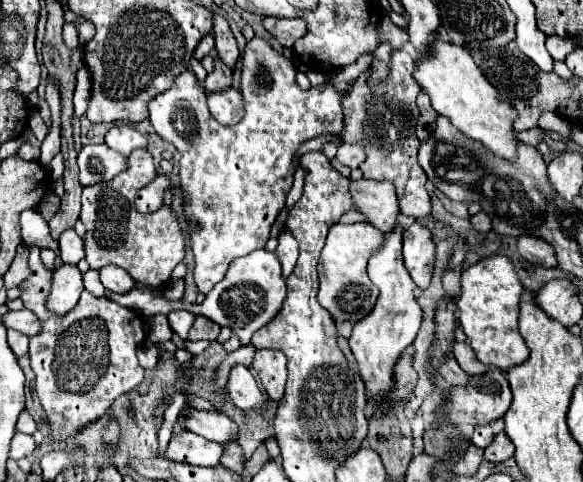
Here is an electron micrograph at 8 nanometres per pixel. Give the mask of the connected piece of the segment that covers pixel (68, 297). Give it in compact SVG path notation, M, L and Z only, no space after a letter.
M61 265L53 273L53 285L45 305L55 315L69 313L77 305L81 291L83 291L81 271L73 265Z

